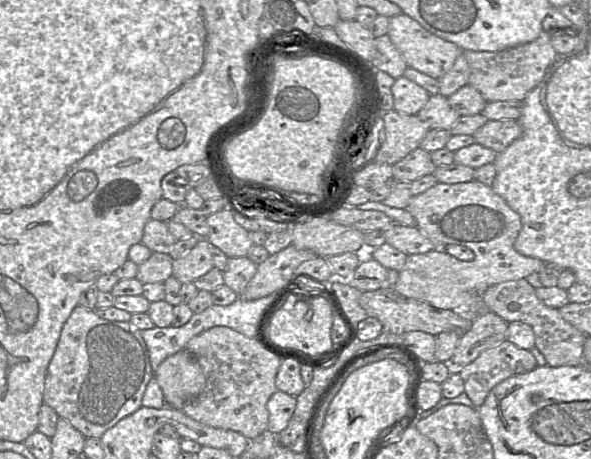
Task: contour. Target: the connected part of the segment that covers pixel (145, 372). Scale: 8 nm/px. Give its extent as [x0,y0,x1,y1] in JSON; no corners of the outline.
[43,306,153,438]

